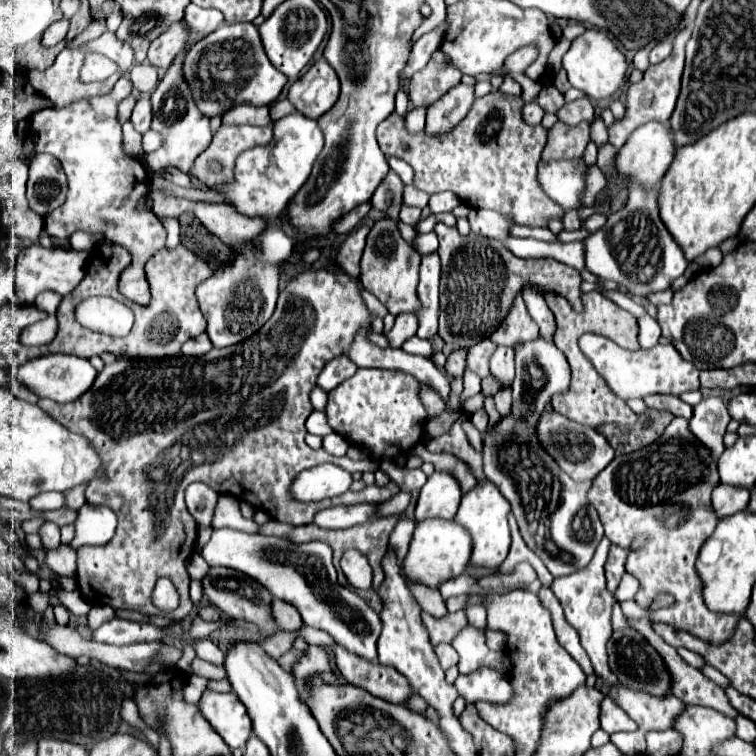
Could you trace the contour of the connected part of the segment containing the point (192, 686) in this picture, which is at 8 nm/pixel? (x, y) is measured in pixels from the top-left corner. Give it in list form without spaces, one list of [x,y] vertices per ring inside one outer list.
[[[191,675],[187,685],[183,687],[183,693],[185,693],[185,701],[191,701],[191,703],[197,703],[203,695],[203,691],[207,689],[207,683],[209,679],[205,677],[199,677],[199,675]]]

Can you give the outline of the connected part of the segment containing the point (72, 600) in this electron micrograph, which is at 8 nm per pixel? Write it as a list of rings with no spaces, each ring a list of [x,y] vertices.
[[[61,590],[56,593],[56,596],[70,613],[76,616],[87,615],[92,607],[91,603],[81,595],[79,590]]]

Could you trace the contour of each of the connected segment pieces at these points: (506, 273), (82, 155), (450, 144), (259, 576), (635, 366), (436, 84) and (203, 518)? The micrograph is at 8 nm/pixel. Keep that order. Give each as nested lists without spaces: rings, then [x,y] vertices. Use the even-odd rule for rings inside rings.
[[[443,223],[437,225],[439,237],[439,255],[441,255],[441,313],[439,313],[439,335],[453,349],[473,347],[481,339],[489,337],[503,317],[507,317],[507,309],[511,309],[515,295],[531,281],[541,291],[555,289],[555,293],[563,293],[573,307],[581,309],[581,275],[577,269],[563,265],[551,257],[547,259],[521,259],[515,257],[501,241],[487,239],[481,235],[469,233],[467,237],[459,235],[457,227],[447,227]]]
[[[121,77],[107,97],[91,97],[63,109],[43,109],[31,117],[31,141],[35,153],[55,157],[67,175],[67,199],[43,217],[43,229],[57,241],[67,241],[73,231],[99,231],[105,239],[125,247],[133,261],[147,261],[165,247],[165,227],[155,213],[139,213],[137,203],[149,191],[149,173],[125,153],[123,133],[115,105],[131,93],[129,77]]]
[[[491,91],[489,95],[479,97],[449,133],[437,137],[431,137],[425,131],[409,133],[405,117],[391,113],[379,123],[377,141],[387,157],[399,157],[413,167],[413,185],[417,189],[429,195],[453,191],[469,207],[511,213],[519,225],[547,227],[549,217],[563,215],[563,207],[547,201],[535,181],[537,163],[547,143],[547,129],[543,125],[527,125],[521,109],[521,97]]]
[[[215,529],[211,541],[203,547],[203,559],[211,567],[231,567],[247,573],[249,577],[255,577],[277,599],[295,605],[305,625],[327,631],[339,645],[347,647],[351,653],[367,661],[375,661],[375,643],[381,633],[379,615],[373,613],[361,597],[337,583],[333,551],[327,543],[309,541],[295,545],[281,537],[249,535],[235,529]]]
[[[585,333],[579,339],[579,345],[581,345],[583,353],[595,365],[597,373],[607,381],[611,391],[621,399],[629,399],[629,397],[643,399],[645,395],[651,395],[651,393],[681,395],[685,391],[699,389],[699,371],[697,371],[697,367],[693,363],[685,361],[671,343],[655,345],[651,349],[627,351],[627,349],[621,349],[619,345],[615,345],[613,341],[607,341],[605,337]]]
[[[437,49],[427,67],[415,73],[409,81],[409,99],[415,107],[419,105],[433,105],[447,89],[461,83],[461,73],[455,65],[451,65],[445,55]]]
[[[191,483],[187,487],[187,491],[185,491],[187,509],[195,517],[199,527],[209,527],[211,525],[217,499],[219,499],[219,493],[213,491],[205,483]]]

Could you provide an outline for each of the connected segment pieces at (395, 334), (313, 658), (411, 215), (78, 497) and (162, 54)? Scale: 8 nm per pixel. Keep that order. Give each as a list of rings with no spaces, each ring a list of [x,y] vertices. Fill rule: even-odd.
[[[403,313],[403,315],[397,315],[395,327],[385,335],[387,335],[391,347],[399,349],[409,337],[413,337],[417,333],[417,327],[419,327],[419,319],[413,313]]]
[[[307,647],[307,655],[303,657],[303,661],[299,661],[299,665],[295,665],[295,679],[305,679],[309,673],[313,671],[331,671],[329,665],[329,655],[323,647]]]
[[[403,205],[401,207],[401,213],[399,213],[399,219],[403,221],[403,223],[407,223],[407,225],[417,225],[417,221],[419,221],[419,217],[421,217],[421,209],[419,207],[407,207],[407,205]]]
[[[79,485],[79,487],[75,487],[75,489],[69,489],[69,491],[63,491],[63,495],[65,495],[65,505],[69,507],[69,509],[73,509],[73,511],[77,511],[77,509],[81,509],[81,505],[85,503],[85,487],[83,485]]]
[[[179,21],[179,23],[173,23],[167,33],[161,33],[149,47],[149,61],[151,65],[155,67],[161,67],[161,69],[169,69],[173,59],[177,55],[181,55],[189,41],[183,41],[183,39],[191,39],[191,29],[187,29],[187,23]]]

